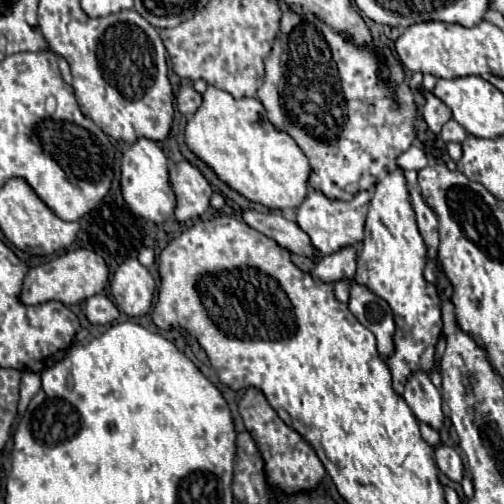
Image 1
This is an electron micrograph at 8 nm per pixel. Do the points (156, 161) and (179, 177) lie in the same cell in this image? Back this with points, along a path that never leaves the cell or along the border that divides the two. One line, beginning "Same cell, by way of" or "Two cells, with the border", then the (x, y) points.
Two cells, with the border (170, 162), (168, 169), (169, 182), (175, 195), (175, 209), (173, 210), (172, 219)

